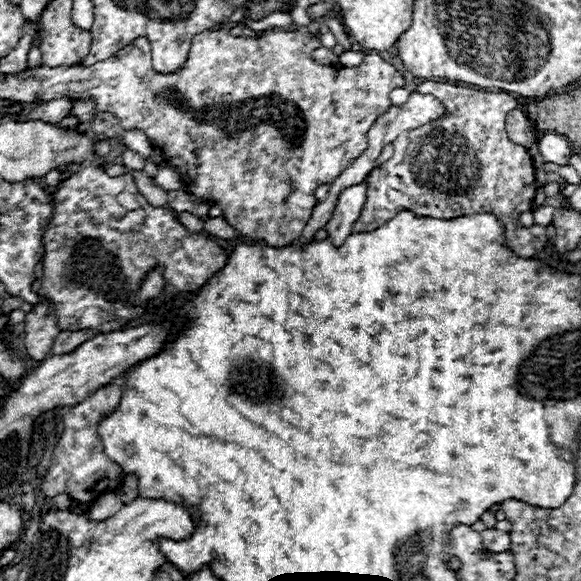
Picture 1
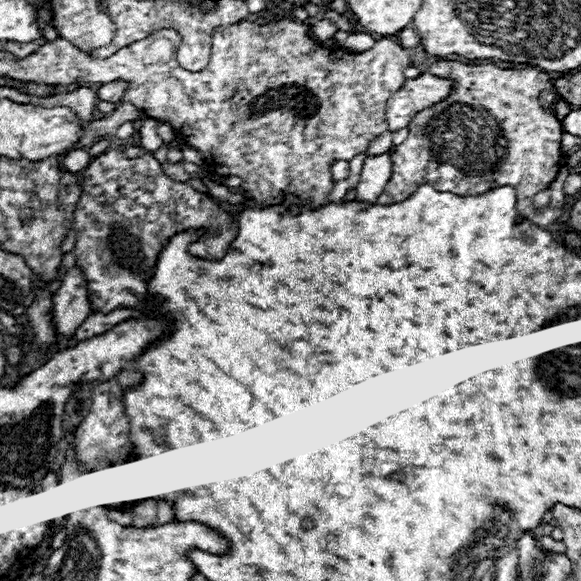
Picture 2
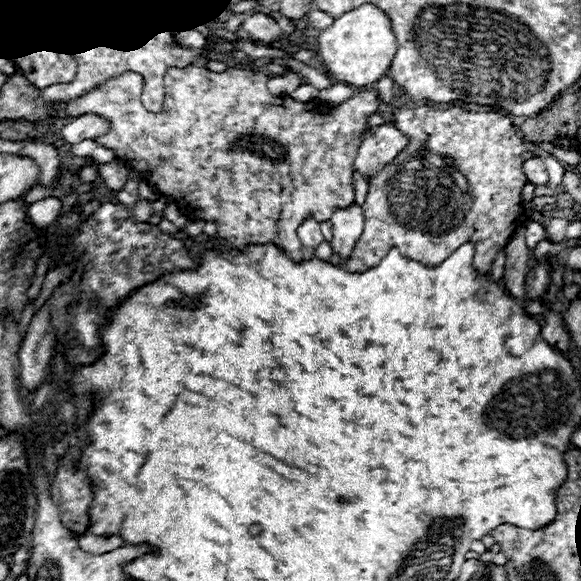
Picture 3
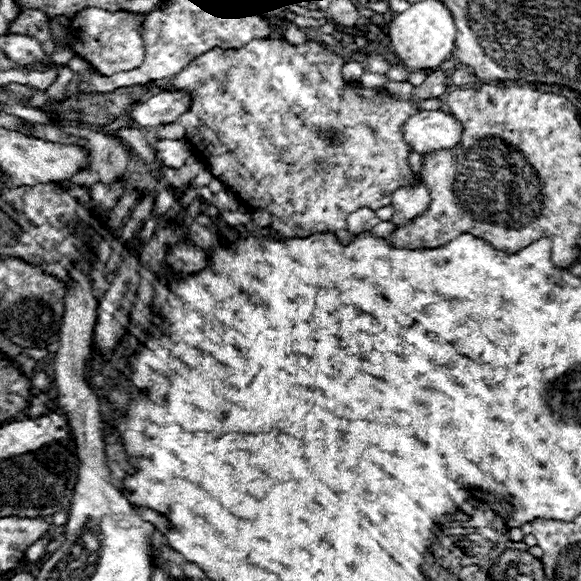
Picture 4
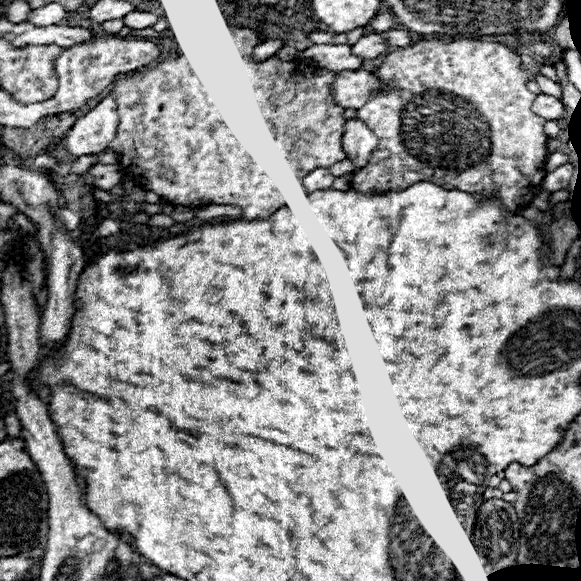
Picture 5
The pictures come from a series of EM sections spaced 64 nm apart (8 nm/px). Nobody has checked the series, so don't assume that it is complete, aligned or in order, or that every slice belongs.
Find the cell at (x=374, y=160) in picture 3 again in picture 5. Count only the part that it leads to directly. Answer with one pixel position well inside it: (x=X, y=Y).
(x=351, y=88)

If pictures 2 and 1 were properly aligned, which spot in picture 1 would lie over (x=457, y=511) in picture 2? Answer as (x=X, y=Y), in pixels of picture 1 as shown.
(x=391, y=496)

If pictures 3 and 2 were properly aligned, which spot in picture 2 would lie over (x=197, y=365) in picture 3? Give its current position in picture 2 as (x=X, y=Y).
(x=227, y=310)

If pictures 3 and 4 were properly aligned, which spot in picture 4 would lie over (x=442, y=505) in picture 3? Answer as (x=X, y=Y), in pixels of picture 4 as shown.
(x=490, y=486)

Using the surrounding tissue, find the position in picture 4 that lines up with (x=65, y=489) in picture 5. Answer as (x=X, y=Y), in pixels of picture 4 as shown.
(x=95, y=468)

